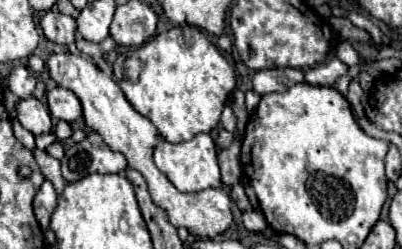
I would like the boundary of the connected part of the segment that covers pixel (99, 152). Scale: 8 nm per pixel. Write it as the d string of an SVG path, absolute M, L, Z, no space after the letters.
M88 131L86 139L68 147L62 163L62 177L66 183L74 183L90 173L122 173L126 169L126 157L110 151L104 139Z

